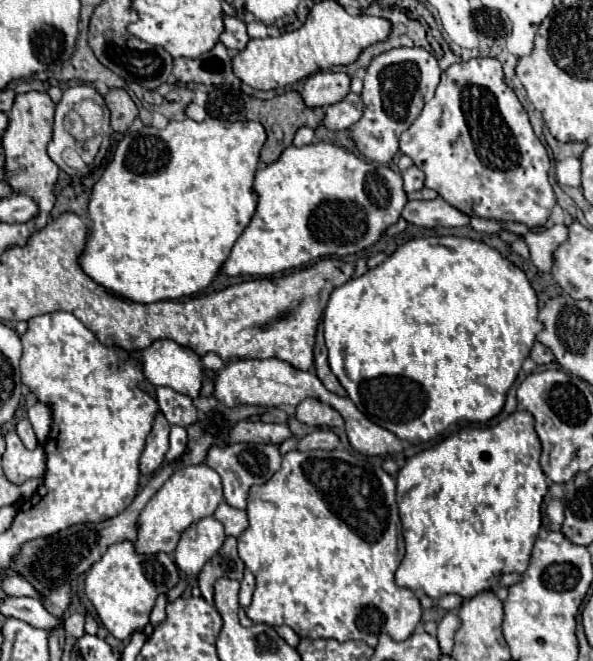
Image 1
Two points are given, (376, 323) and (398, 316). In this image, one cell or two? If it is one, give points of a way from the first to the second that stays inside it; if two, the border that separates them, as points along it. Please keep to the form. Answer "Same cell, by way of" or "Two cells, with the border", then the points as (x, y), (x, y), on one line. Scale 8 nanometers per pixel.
Same cell, by way of (374, 321)

